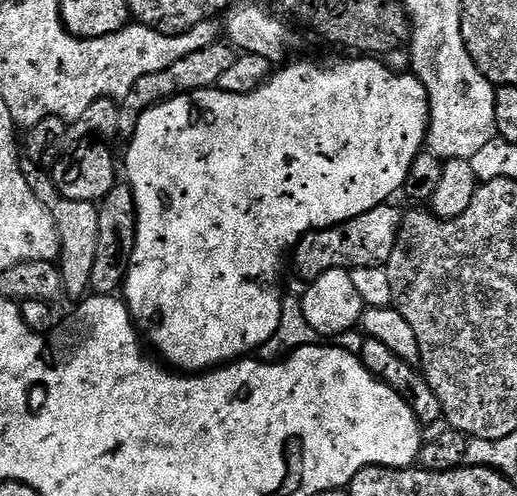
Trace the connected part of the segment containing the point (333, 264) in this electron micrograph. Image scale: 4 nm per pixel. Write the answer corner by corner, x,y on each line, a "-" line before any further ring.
385,203
350,219
341,225
329,229
315,229
308,233
296,245
290,261
296,264
296,273
311,283
326,275
326,271
335,269
354,270
358,267
387,266
390,255
394,255
394,247
398,243
401,210
395,209
395,204

